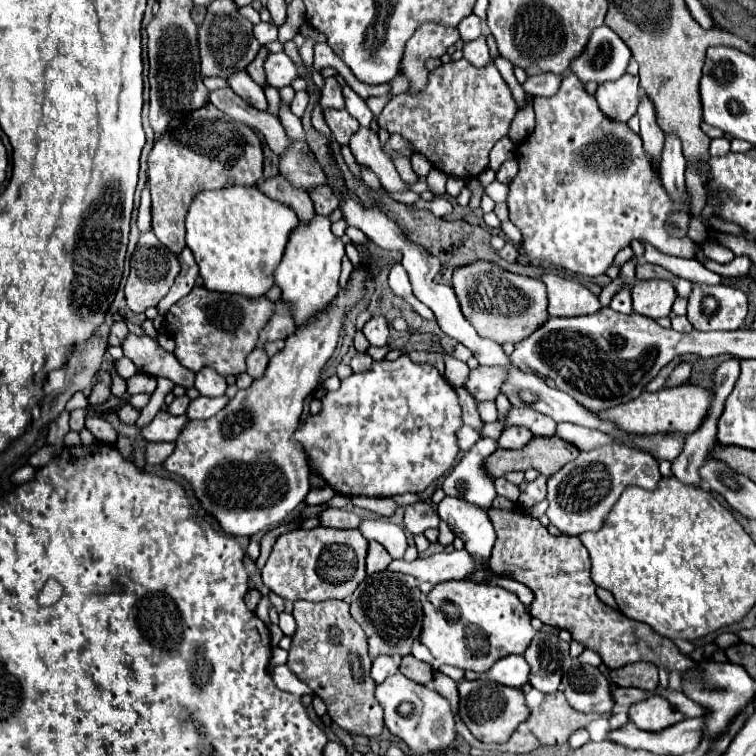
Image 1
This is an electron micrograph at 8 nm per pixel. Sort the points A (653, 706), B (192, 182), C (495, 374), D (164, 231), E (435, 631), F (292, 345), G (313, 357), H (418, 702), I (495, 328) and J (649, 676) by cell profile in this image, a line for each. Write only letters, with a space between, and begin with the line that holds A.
A
B D
C
E
F G
H
I
J

